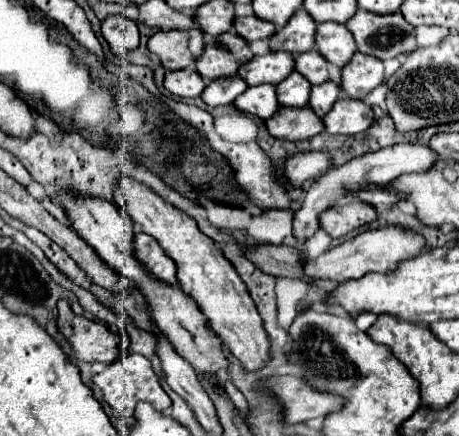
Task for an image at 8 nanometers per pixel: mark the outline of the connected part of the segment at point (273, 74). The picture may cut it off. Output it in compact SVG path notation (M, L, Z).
M268 52L264 56L254 56L250 62L238 68L238 76L248 86L278 84L294 70L294 56L286 52Z

